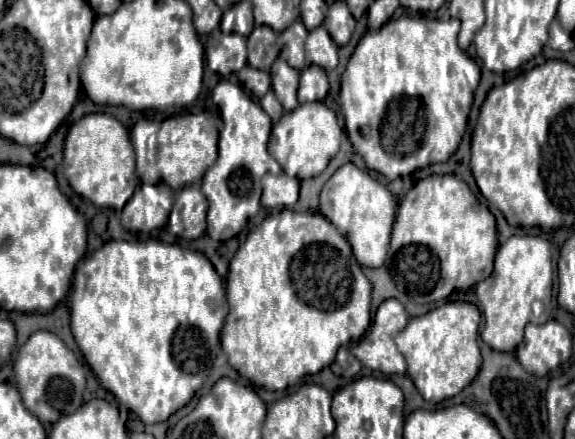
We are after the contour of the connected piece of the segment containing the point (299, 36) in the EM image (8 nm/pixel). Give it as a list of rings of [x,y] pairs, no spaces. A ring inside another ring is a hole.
[[[297,20],[280,33],[277,39],[281,48],[280,57],[285,58],[297,70],[305,67],[304,47],[308,33],[302,21]]]

